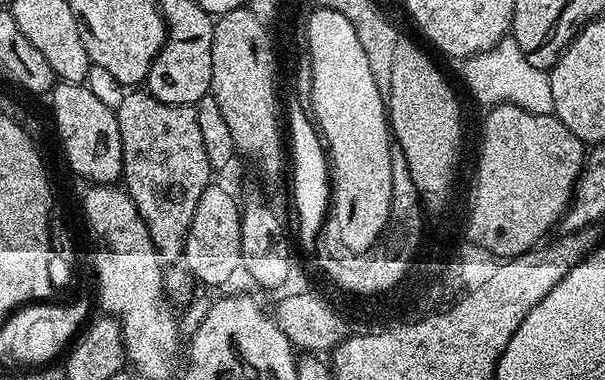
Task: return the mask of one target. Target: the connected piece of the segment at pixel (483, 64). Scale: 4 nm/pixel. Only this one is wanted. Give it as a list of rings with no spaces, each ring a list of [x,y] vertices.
[[[507,36],[480,54],[470,55],[463,61],[462,76],[469,95],[479,98],[483,107],[516,105],[536,115],[554,114],[549,73],[528,63],[512,36]]]

